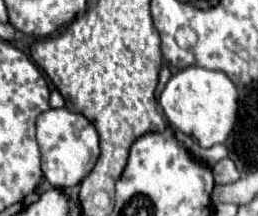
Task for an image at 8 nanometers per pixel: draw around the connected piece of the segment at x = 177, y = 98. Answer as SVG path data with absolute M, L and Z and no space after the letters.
M187 67L177 71L167 87L161 93L159 105L171 127L183 131L185 135L193 137L201 147L209 149L213 145L225 143L235 119L237 119L237 89L223 71L203 69L203 67Z

